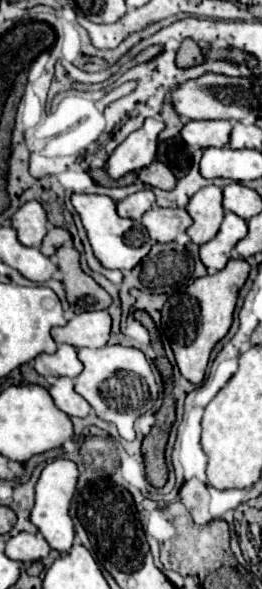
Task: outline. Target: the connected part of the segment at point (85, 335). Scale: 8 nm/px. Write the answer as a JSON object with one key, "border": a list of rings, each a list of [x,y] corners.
{"border":[[[107,310],[77,314],[61,328],[53,328],[51,336],[57,344],[71,344],[75,348],[101,348],[109,340],[111,316]]]}

